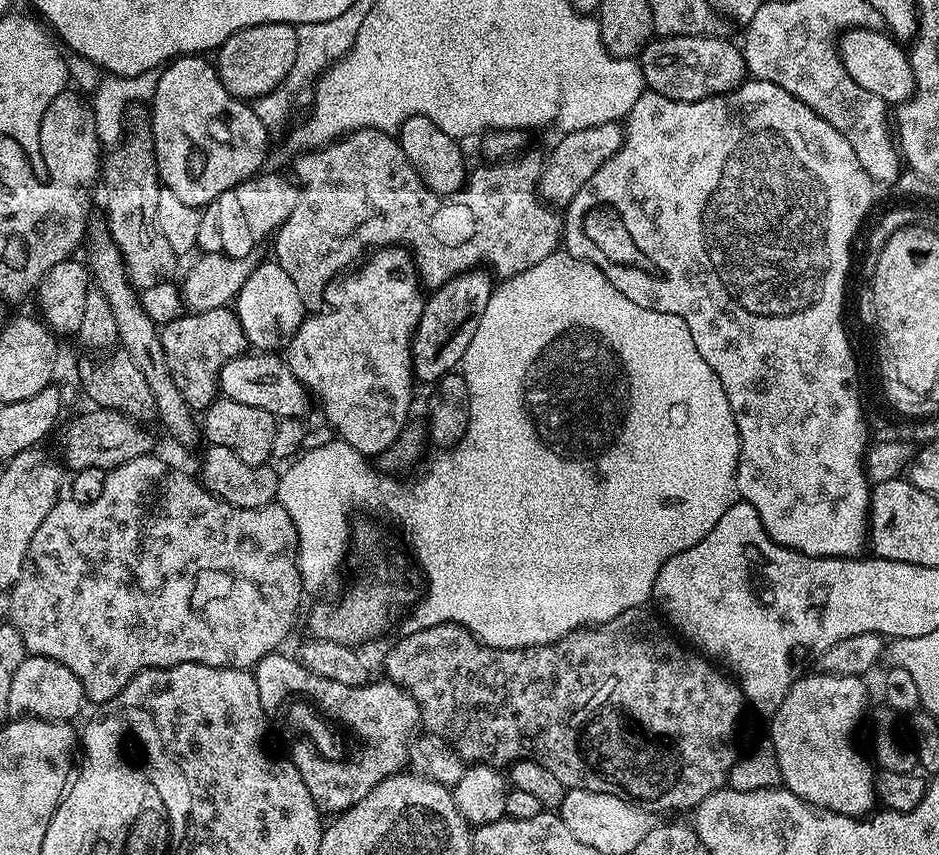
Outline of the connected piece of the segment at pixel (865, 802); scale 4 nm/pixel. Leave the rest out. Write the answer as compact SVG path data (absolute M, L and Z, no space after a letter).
M816 670L813 676L808 675L801 675L799 680L795 680L788 687L788 693L784 695L778 710L770 718L770 747L778 758L783 787L789 788L795 796L814 808L863 818L878 804L873 765L869 757L865 753L864 757L852 741L852 735L860 724L860 715L864 712L864 703L868 700L868 692L863 684L865 681L858 676L833 676L820 670Z

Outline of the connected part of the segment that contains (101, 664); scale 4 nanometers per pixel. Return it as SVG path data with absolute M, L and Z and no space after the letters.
M156 454L139 456L133 460L127 460L125 464L119 464L117 468L111 469L105 475L104 485L102 486L102 494L98 494L98 498L94 498L94 502L89 504L80 504L71 498L61 499L52 507L50 514L46 514L42 526L38 526L34 538L30 538L30 550L24 559L21 576L15 585L10 589L12 597L8 600L8 612L10 615L10 623L22 634L22 642L25 649L34 656L49 656L58 662L62 662L62 666L66 666L66 670L74 673L74 678L78 678L78 682L82 682L84 687L84 695L89 701L92 700L96 706L103 706L128 685L139 672L147 668L169 668L170 666L178 666L186 662L194 662L195 664L205 664L206 666L218 666L219 668L243 668L245 670L255 669L256 663L264 658L266 654L277 651L281 647L280 643L287 638L292 632L292 623L296 620L296 611L300 608L300 596L302 597L302 585L300 583L300 571L298 570L298 562L296 561L296 551L298 550L298 534L294 530L294 522L290 522L290 514L286 514L286 510L279 502L273 502L262 506L261 508L239 508L233 504L228 504L224 500L219 500L212 492L204 489L204 485L200 483L195 475L187 476L184 472L179 472L176 468L171 468L164 460L159 460Z

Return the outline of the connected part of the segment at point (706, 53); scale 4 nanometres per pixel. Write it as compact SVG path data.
M711 34L654 38L644 47L644 51L638 57L645 85L651 91L678 102L698 102L711 96L721 96L727 92L733 92L739 84L744 83L749 71L744 61L743 51L737 45L735 48L730 41L731 39L723 36L713 36Z

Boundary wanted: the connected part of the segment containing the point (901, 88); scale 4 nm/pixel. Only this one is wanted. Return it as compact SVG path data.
M850 28L840 33L838 47L840 60L846 66L846 74L850 74L850 78L854 78L862 90L878 94L878 98L882 98L885 104L899 106L916 91L909 53L905 49L903 52L900 49L903 47L887 31L879 28Z

